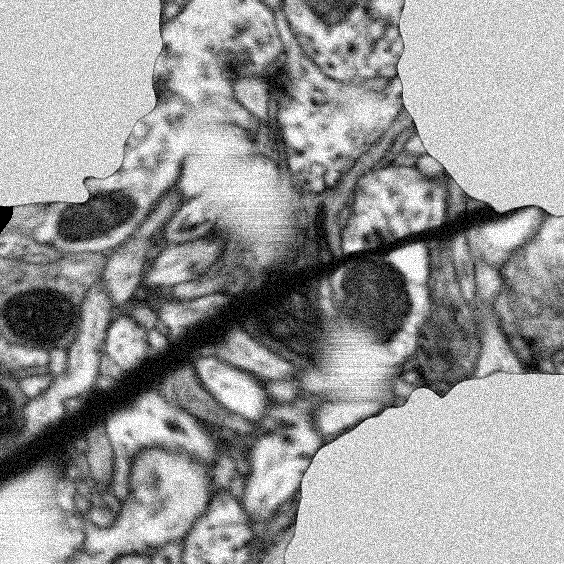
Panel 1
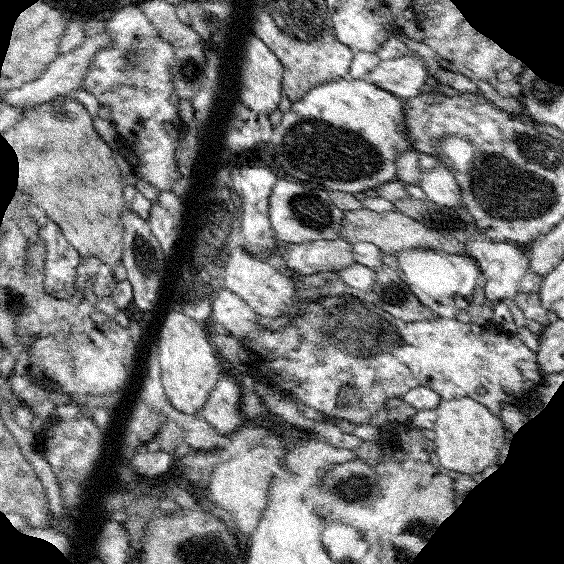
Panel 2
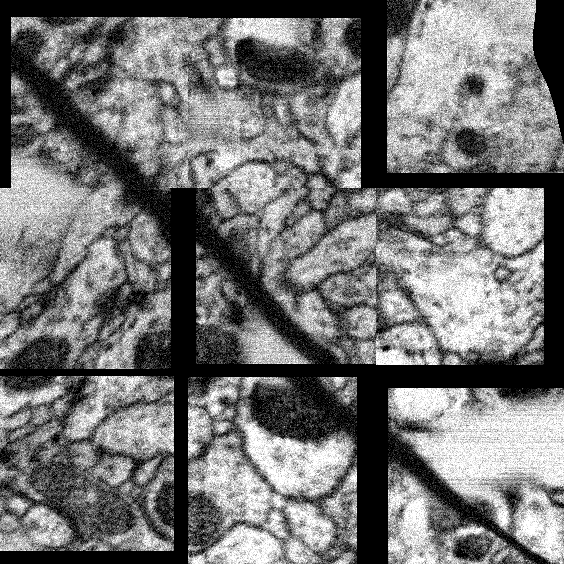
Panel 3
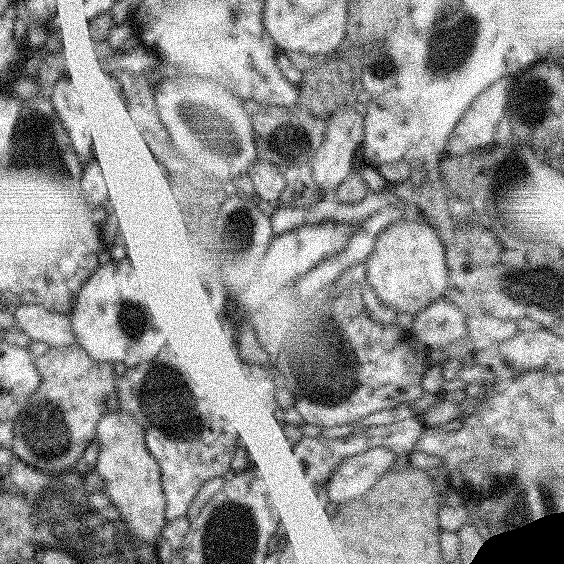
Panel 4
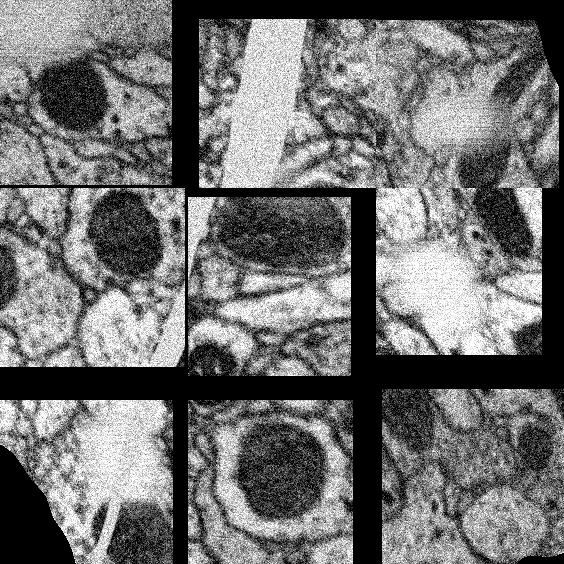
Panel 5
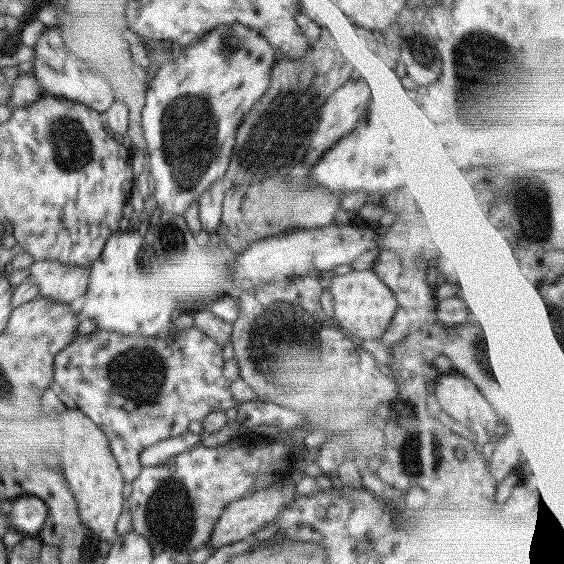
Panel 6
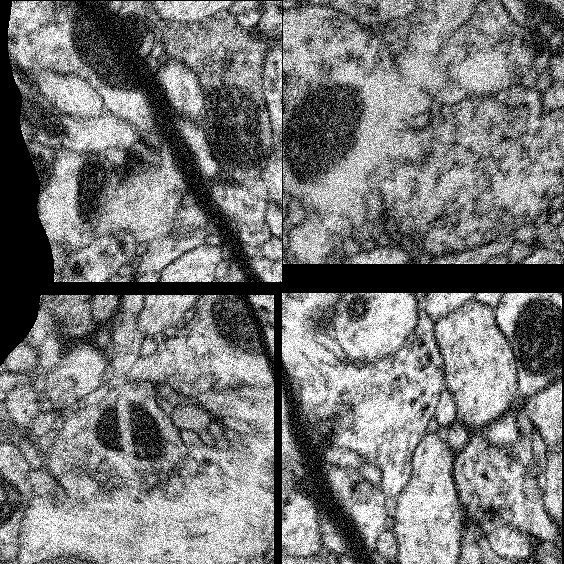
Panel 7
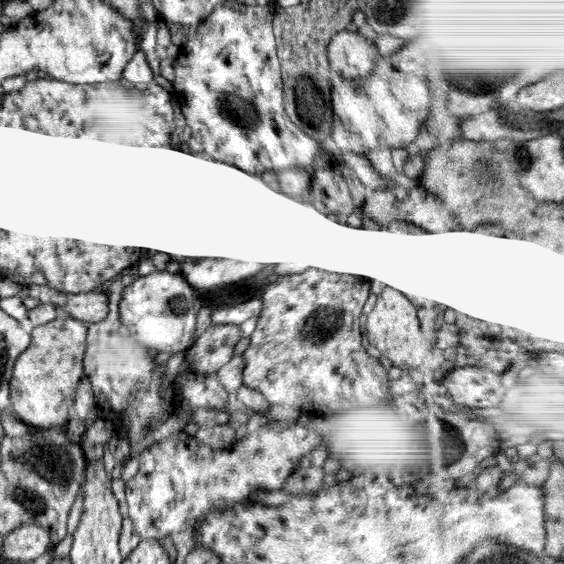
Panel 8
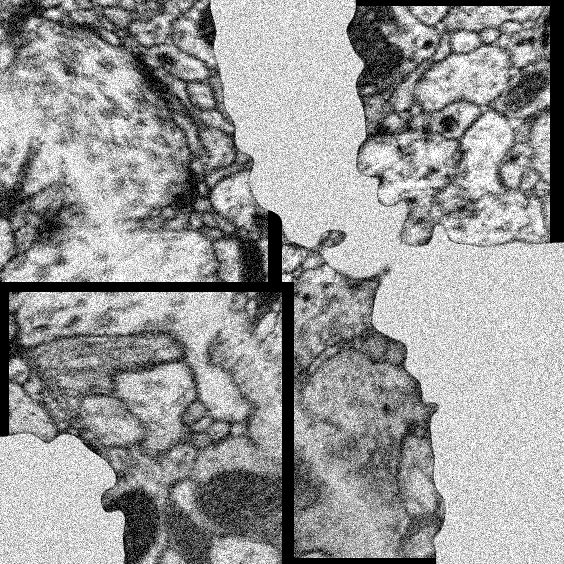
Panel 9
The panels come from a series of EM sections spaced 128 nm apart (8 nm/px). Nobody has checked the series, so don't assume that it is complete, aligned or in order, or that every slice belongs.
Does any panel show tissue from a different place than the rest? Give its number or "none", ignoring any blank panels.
1

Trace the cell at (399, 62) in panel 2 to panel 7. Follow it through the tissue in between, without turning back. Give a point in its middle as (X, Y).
(445, 298)

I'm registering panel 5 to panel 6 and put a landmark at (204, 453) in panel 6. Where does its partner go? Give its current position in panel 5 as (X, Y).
(129, 142)

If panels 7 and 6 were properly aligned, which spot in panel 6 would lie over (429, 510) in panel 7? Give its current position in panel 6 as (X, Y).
(94, 483)

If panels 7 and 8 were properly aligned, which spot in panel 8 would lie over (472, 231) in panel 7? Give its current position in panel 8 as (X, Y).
(57, 283)

